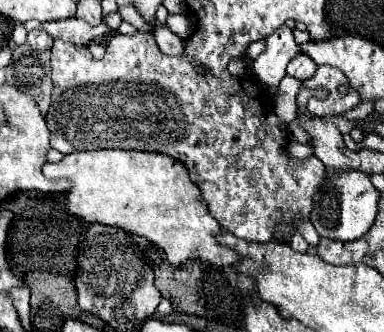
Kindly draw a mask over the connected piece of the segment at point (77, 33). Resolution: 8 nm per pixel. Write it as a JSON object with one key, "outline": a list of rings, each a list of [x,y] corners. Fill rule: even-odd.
{"outline":[[[71,17],[71,19],[63,19],[63,21],[51,21],[51,23],[43,23],[41,25],[43,31],[47,31],[53,39],[61,39],[65,43],[75,43],[75,45],[87,45],[96,37],[111,35],[113,29],[105,23],[97,25],[97,27],[87,27],[87,23],[81,23],[81,19]]]}

